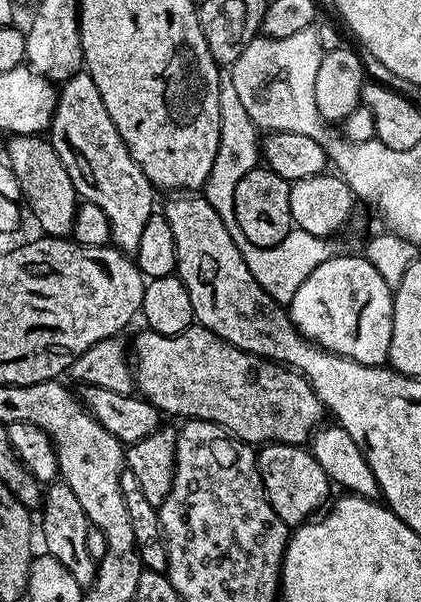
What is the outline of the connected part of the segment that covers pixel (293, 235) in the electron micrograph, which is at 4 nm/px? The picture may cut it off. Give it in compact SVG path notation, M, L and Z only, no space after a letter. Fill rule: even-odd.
M228 70L219 71L220 76L220 114L221 114L221 130L220 144L217 145L216 158L213 160L212 170L209 172L208 180L205 182L202 189L202 196L208 200L216 214L220 216L220 220L224 223L224 228L228 229L228 234L231 236L236 248L240 249L240 254L244 258L244 262L248 265L248 270L251 272L257 283L272 298L274 301L288 306L295 295L296 289L300 288L300 284L304 282L315 271L320 264L326 259L335 257L337 250L332 244L333 241L325 238L313 236L310 232L304 232L303 229L293 227L288 236L280 242L280 244L272 246L260 246L252 244L240 229L240 224L236 221L235 212L235 194L236 186L240 180L244 178L251 170L257 167L260 160L260 134L255 123L251 120L251 116L245 111L244 104L240 101L240 96L236 93L235 84L232 83L231 74Z

